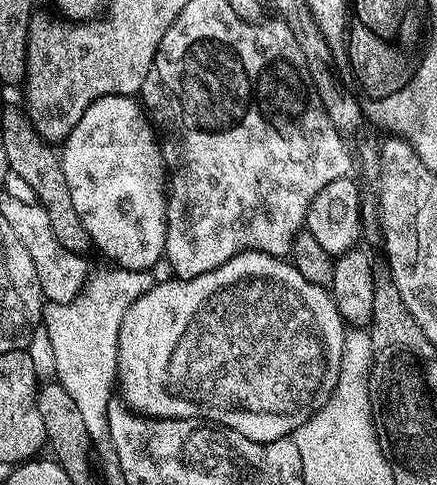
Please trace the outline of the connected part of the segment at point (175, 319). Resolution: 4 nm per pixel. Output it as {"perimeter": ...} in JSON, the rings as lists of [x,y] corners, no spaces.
{"perimeter":[[[239,252],[234,258],[227,260],[222,266],[218,266],[214,270],[210,270],[206,274],[198,274],[198,278],[190,278],[189,280],[181,280],[179,278],[167,278],[168,280],[156,282],[152,288],[146,290],[141,297],[126,310],[125,317],[122,318],[121,330],[118,334],[117,340],[117,368],[116,377],[118,381],[118,396],[125,404],[134,412],[140,413],[141,416],[155,418],[158,420],[190,420],[199,418],[207,420],[214,424],[221,424],[223,428],[234,430],[238,434],[242,434],[246,438],[250,438],[254,442],[274,442],[275,440],[283,440],[291,437],[299,430],[302,425],[313,416],[316,412],[320,411],[326,401],[332,397],[332,391],[336,389],[336,383],[340,381],[340,367],[342,366],[342,354],[344,353],[344,333],[346,325],[342,317],[338,314],[336,304],[332,301],[332,293],[328,288],[319,288],[314,286],[314,282],[306,282],[306,278],[302,278],[302,274],[298,274],[298,270],[287,259],[279,256],[271,256],[265,252]]]}

